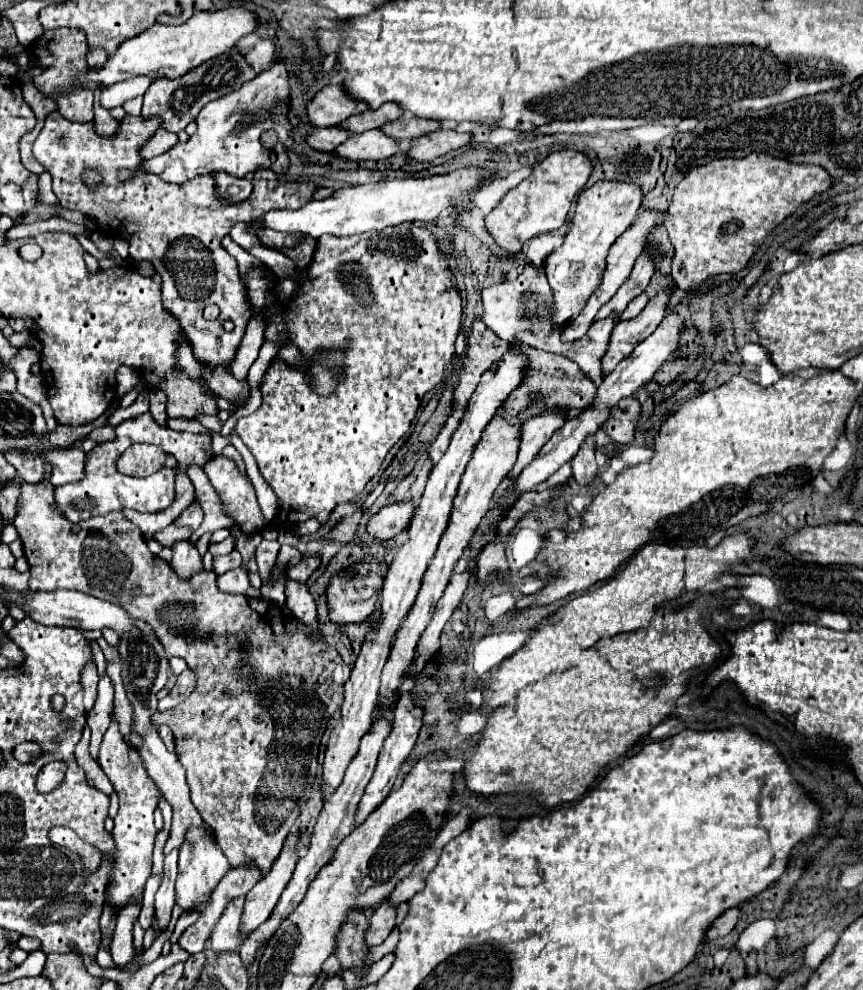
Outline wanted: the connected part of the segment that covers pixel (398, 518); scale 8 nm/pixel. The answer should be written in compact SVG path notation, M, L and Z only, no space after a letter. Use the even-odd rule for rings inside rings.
M390 503L382 507L378 513L370 517L366 523L366 531L370 537L378 541L388 541L396 537L398 533L408 529L408 523L412 519L412 511L416 509L416 503Z

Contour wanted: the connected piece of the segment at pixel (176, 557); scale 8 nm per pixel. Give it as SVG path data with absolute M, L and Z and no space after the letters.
M190 539L184 541L176 541L172 545L172 569L182 577L182 579L190 579L194 573L198 573L202 569L202 557L196 549L196 543Z

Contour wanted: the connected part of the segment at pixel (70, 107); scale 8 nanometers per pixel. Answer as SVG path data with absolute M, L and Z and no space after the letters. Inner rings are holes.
M74 91L72 95L64 95L60 99L56 99L60 113L70 119L70 121L80 121L80 123L88 123L94 119L94 93L92 91Z

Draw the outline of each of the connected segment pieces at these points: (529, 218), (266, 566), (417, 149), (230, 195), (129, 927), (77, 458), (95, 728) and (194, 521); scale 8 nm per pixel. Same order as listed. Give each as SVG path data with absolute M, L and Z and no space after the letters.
M556 151L550 153L542 163L538 163L530 177L520 181L506 197L486 215L486 231L494 237L494 243L508 255L514 257L522 251L522 245L540 233L556 231L562 227L574 197L584 189L592 171L592 163L580 151Z
M262 541L256 547L256 563L258 563L258 569L260 569L260 577L264 581L270 577L270 569L276 563L278 549L280 549L280 543L278 541Z
M432 131L424 137L420 137L418 141L412 141L410 149L408 149L408 157L420 163L430 163L436 157L446 155L448 151L460 149L462 145L470 143L470 133L458 133L458 131Z
M220 173L216 177L216 195L228 199L230 203L240 203L252 193L252 181L250 179L238 179L230 177L226 173Z
M130 901L126 909L120 911L118 915L118 923L116 923L116 931L114 931L114 939L110 945L110 955L112 961L118 965L124 965L124 961L130 961L135 957L136 952L133 944L133 922L137 919L142 901Z
M52 449L44 455L52 463L52 485L66 485L84 479L84 451L80 449Z
M104 677L104 681L100 681L98 685L98 701L92 707L92 711L88 711L86 723L92 729L92 737L90 737L90 757L94 761L98 761L98 749L102 743L102 737L110 725L112 719L112 697L114 697L114 689L108 677Z
M194 501L176 521L174 521L174 525L176 527L190 527L190 529L198 529L200 527L200 523L202 523L202 519L204 519L204 513L202 513L202 509L200 509L200 505Z

